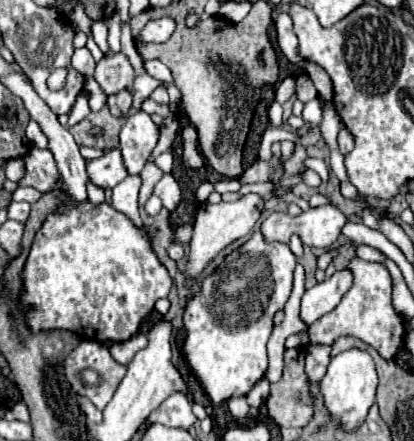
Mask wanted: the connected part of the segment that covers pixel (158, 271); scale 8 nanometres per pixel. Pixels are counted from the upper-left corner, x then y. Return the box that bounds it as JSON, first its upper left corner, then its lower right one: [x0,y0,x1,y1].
[22,198,172,344]

